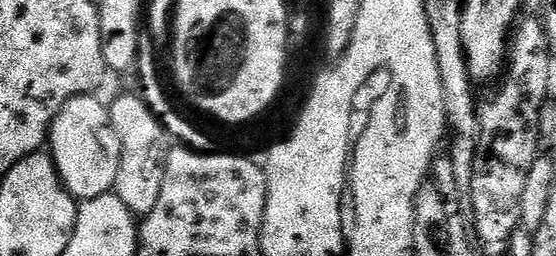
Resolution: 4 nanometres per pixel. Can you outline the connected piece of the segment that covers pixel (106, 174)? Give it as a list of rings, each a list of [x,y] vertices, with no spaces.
[[[94,94],[78,95],[67,100],[57,113],[57,117],[51,123],[49,136],[49,154],[59,174],[59,179],[65,185],[65,189],[76,201],[92,199],[108,194],[114,188],[117,181],[117,169],[121,165],[121,141],[117,141],[117,129],[113,129],[111,113],[106,102],[95,99]]]

